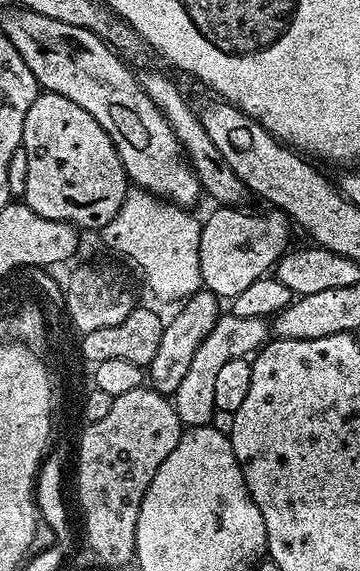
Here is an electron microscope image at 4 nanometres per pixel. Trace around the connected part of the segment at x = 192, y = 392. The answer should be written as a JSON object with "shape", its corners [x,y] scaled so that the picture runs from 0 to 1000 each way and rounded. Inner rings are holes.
{"shape":[[[639,548],[611,550],[600,567],[581,585],[558,597],[556,609],[536,620],[536,632],[528,634],[525,650],[503,664],[486,688],[481,704],[486,722],[497,727],[511,750],[569,748],[600,732],[597,704],[592,702],[594,671],[603,667],[603,653],[625,639],[625,632],[661,629],[675,615],[717,616],[719,609],[747,594],[744,560],[714,555],[658,555]]]}

